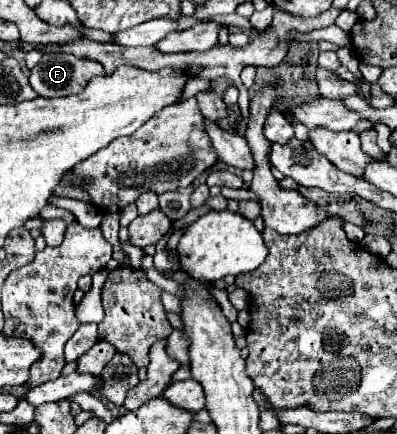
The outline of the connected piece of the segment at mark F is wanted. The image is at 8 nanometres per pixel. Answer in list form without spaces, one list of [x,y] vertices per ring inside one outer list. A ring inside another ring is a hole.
[[[46,52],[30,70],[30,86],[44,98],[80,94],[94,76],[104,76],[104,66],[96,60],[68,52]]]

